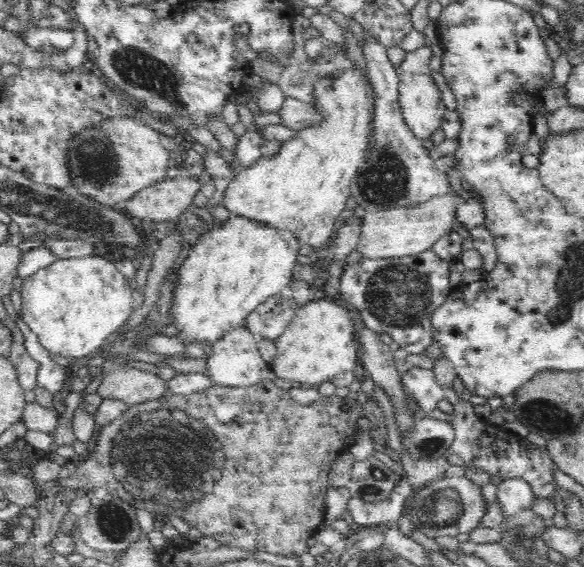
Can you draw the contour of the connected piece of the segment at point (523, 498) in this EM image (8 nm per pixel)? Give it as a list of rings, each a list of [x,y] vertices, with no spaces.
[[[522,478],[501,481],[496,495],[504,520],[529,511],[537,502],[531,487]]]

